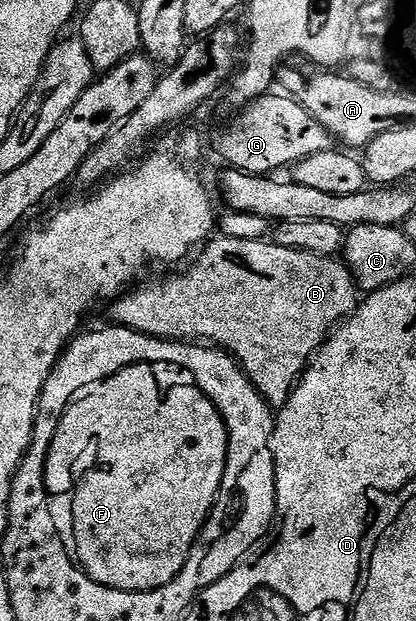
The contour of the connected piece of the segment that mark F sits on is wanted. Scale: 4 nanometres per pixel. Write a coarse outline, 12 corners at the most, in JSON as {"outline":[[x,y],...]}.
{"outline":[[124,369],[47,454],[69,555],[118,591],[188,566],[227,473],[209,397]]}

